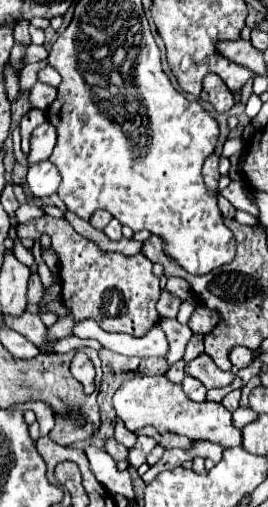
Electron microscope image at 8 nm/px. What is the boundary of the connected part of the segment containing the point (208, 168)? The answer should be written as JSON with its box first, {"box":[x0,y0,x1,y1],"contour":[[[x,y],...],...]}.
{"box":[203,155,219,189],"contour":[[[209,155],[205,159],[205,165],[203,165],[203,179],[205,179],[205,185],[207,189],[217,189],[217,183],[219,183],[219,155]]]}

